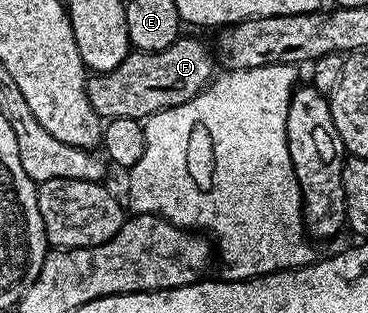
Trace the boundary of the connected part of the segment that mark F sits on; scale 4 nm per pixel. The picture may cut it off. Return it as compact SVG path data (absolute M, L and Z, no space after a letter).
M183 34L173 42L173 46L165 46L165 50L133 50L127 55L125 62L121 62L121 66L108 72L88 75L89 106L93 106L93 110L104 121L113 118L146 121L147 117L161 110L169 110L173 106L181 106L181 102L189 102L189 98L196 96L211 83L216 72L217 61L212 49L208 45L206 48L197 37Z

